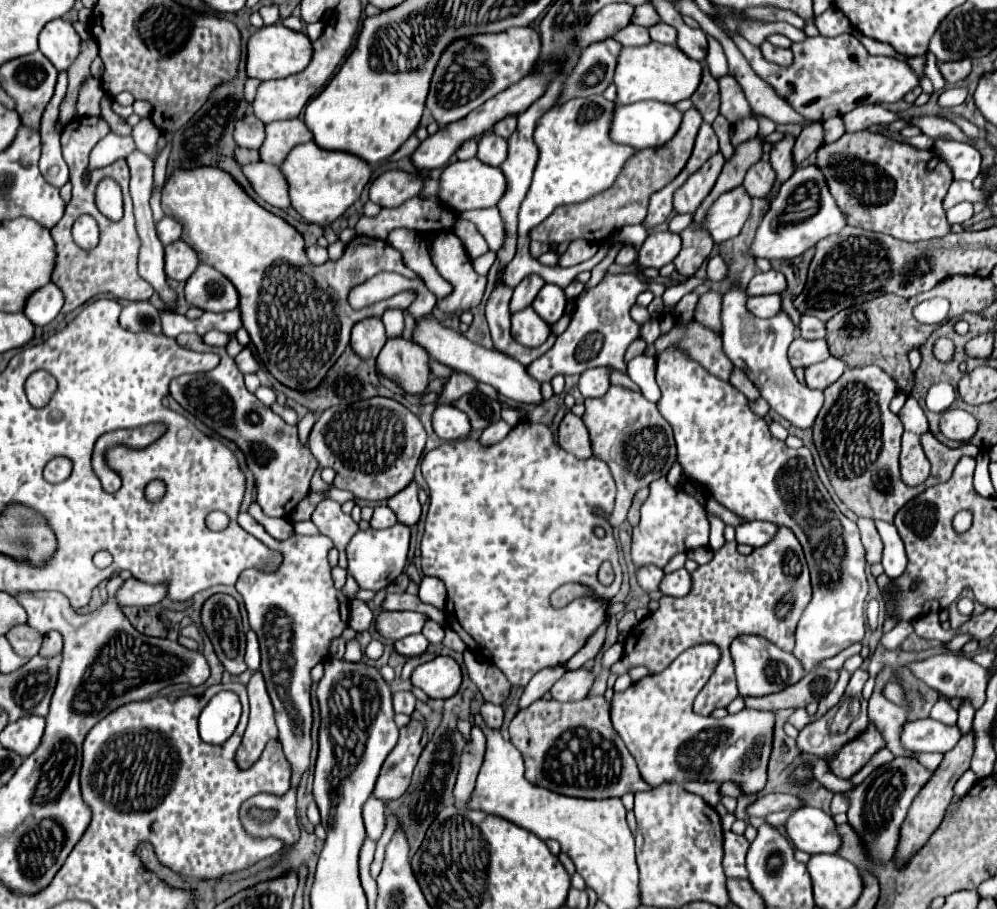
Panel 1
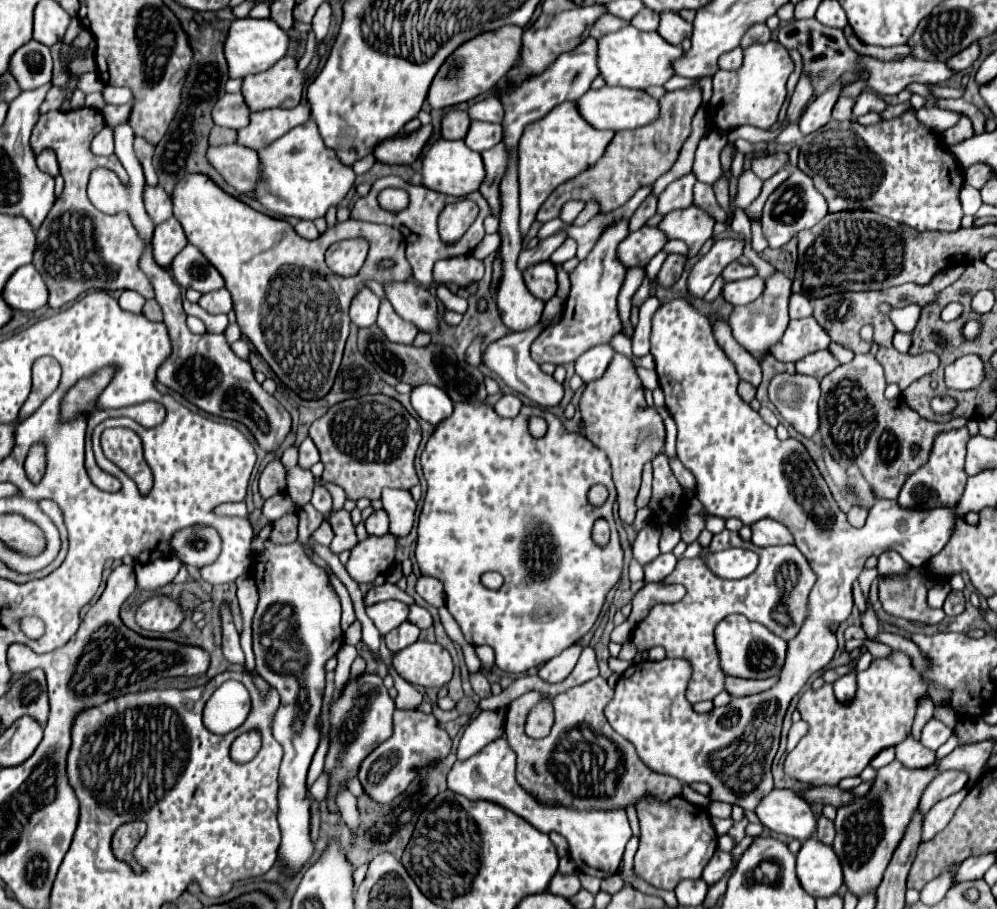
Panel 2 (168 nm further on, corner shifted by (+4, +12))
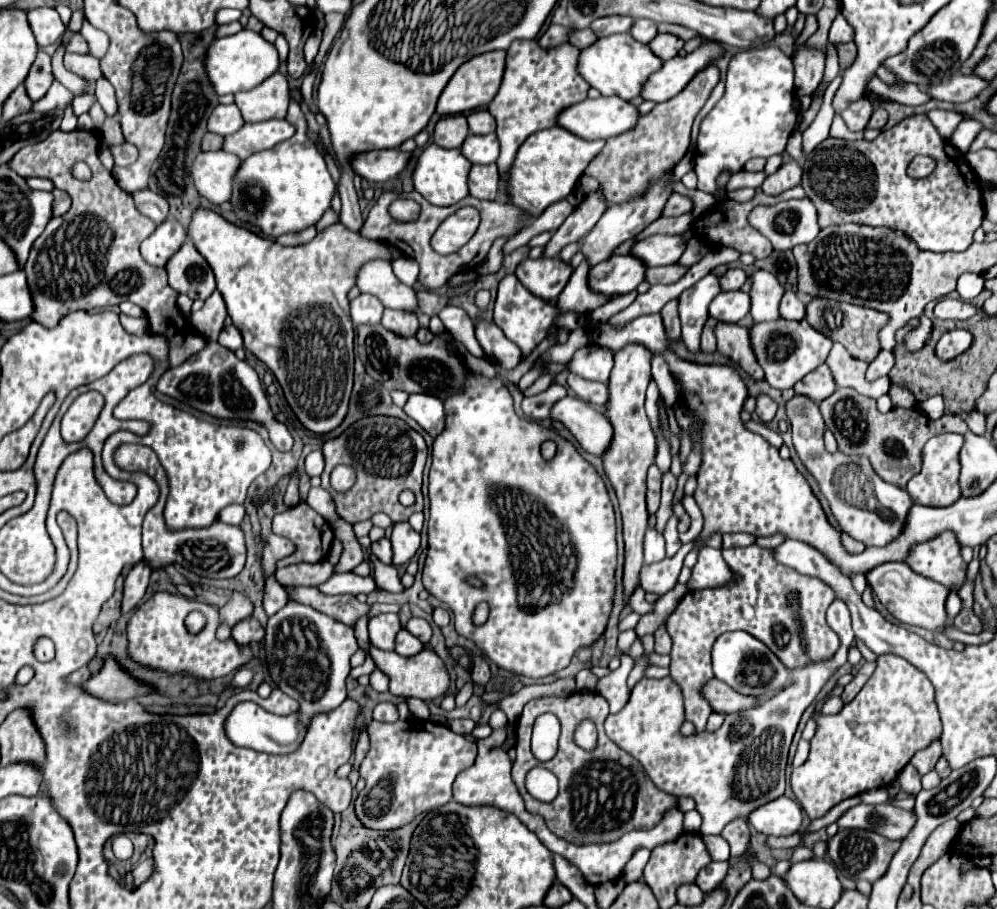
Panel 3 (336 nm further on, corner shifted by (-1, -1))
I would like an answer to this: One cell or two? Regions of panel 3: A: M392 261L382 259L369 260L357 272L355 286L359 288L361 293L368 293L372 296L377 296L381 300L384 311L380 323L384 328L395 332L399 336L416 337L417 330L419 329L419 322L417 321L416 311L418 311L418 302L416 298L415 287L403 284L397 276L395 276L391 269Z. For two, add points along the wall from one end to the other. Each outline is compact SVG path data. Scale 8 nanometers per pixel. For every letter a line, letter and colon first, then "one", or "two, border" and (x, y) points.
A: two, border (384, 307), (400, 310), (415, 312)

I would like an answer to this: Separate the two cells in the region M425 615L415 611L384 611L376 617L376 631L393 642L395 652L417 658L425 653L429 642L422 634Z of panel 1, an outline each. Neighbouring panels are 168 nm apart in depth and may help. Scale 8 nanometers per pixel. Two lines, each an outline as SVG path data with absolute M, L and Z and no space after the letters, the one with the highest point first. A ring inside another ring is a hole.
M382 610L376 617L375 629L385 639L396 642L422 632L426 620L425 615L416 614L415 611Z
M422 632L403 637L396 642L393 642L395 652L404 657L417 658L425 653L428 648L429 642L424 638Z

